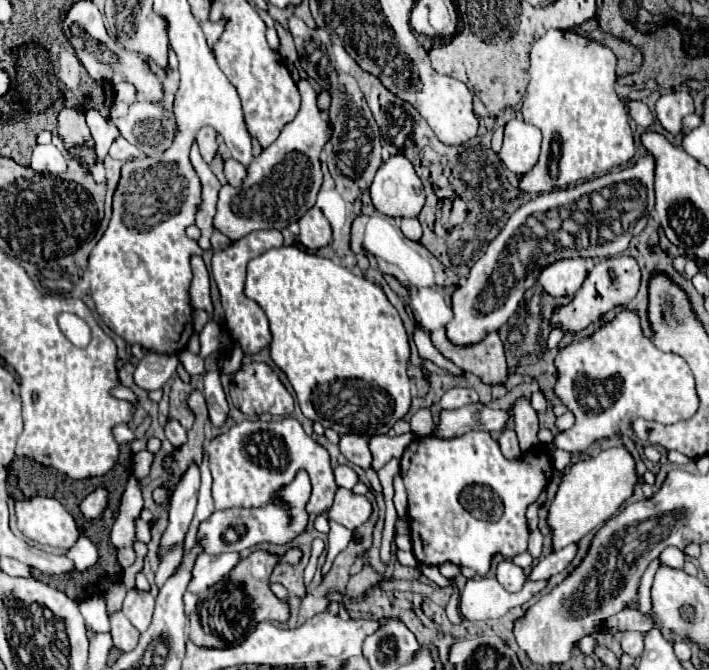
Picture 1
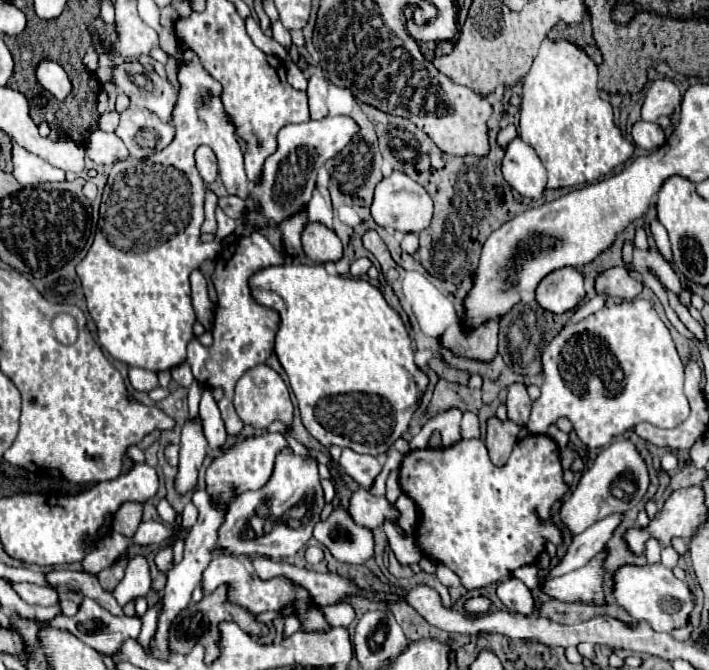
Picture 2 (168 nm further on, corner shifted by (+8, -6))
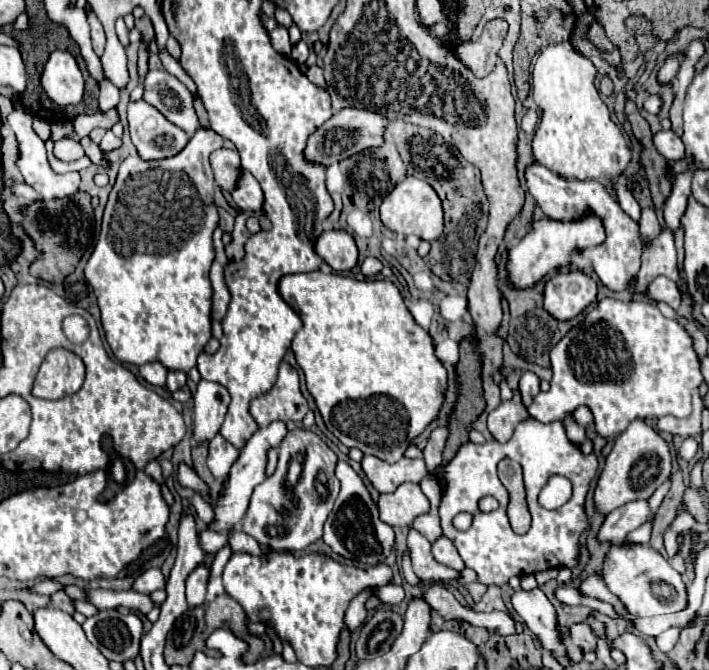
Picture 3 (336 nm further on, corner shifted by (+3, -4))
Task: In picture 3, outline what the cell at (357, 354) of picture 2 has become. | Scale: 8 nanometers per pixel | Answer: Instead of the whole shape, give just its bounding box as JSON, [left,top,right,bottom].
[279,270,447,464]

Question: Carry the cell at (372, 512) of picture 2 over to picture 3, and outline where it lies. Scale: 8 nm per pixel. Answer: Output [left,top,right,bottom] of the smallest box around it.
[379,482,429,526]

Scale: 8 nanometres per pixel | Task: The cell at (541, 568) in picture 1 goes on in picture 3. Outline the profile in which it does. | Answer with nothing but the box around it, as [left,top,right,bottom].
[599,500,649,542]

